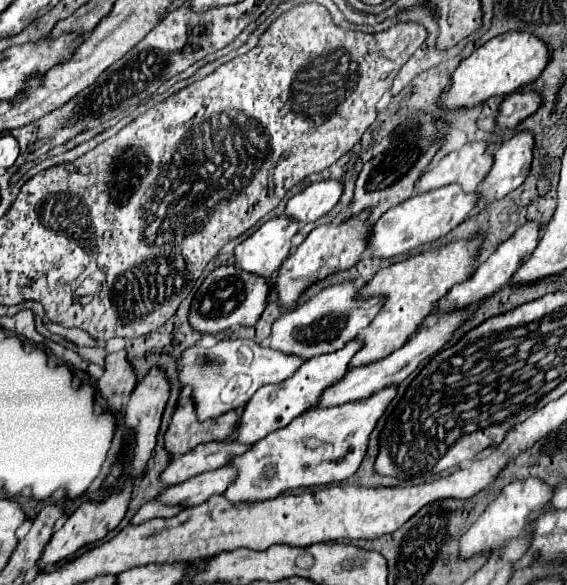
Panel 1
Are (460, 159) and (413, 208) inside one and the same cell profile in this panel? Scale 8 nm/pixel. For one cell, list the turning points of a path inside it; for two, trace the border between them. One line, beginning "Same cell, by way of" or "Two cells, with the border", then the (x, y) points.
Two cells, with the border (414, 193), (430, 192), (431, 190), (453, 184), (458, 184), (468, 193), (478, 191)

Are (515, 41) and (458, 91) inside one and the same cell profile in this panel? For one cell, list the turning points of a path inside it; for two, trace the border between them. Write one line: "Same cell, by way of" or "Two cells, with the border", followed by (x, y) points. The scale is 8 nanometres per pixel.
Same cell, by way of (509, 58)

